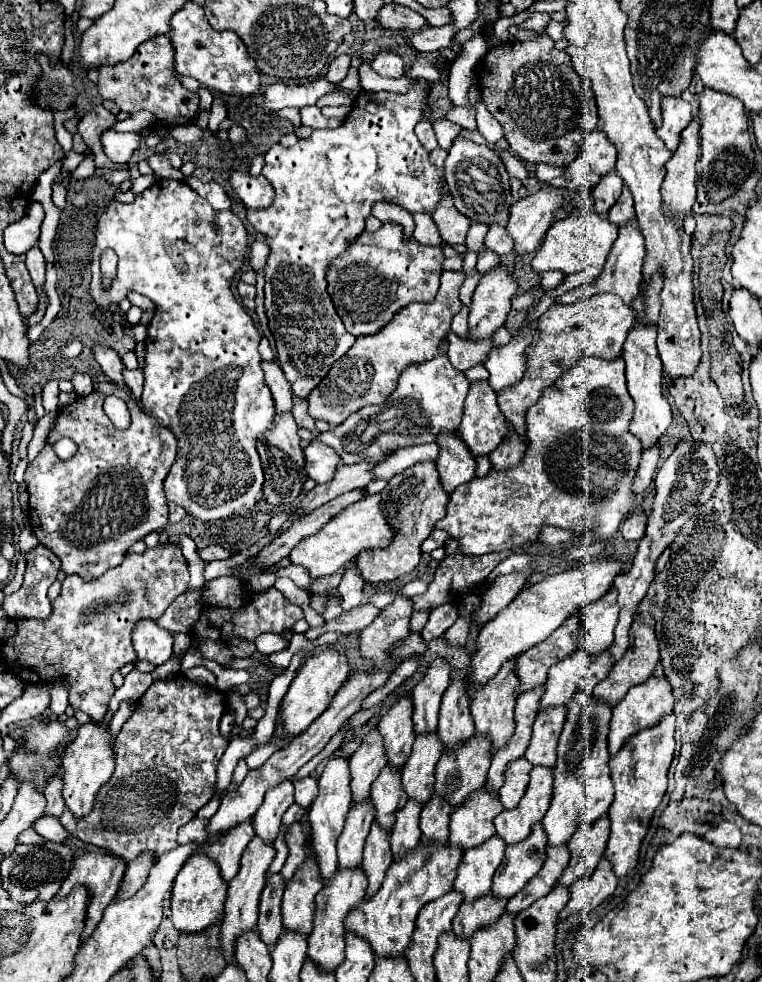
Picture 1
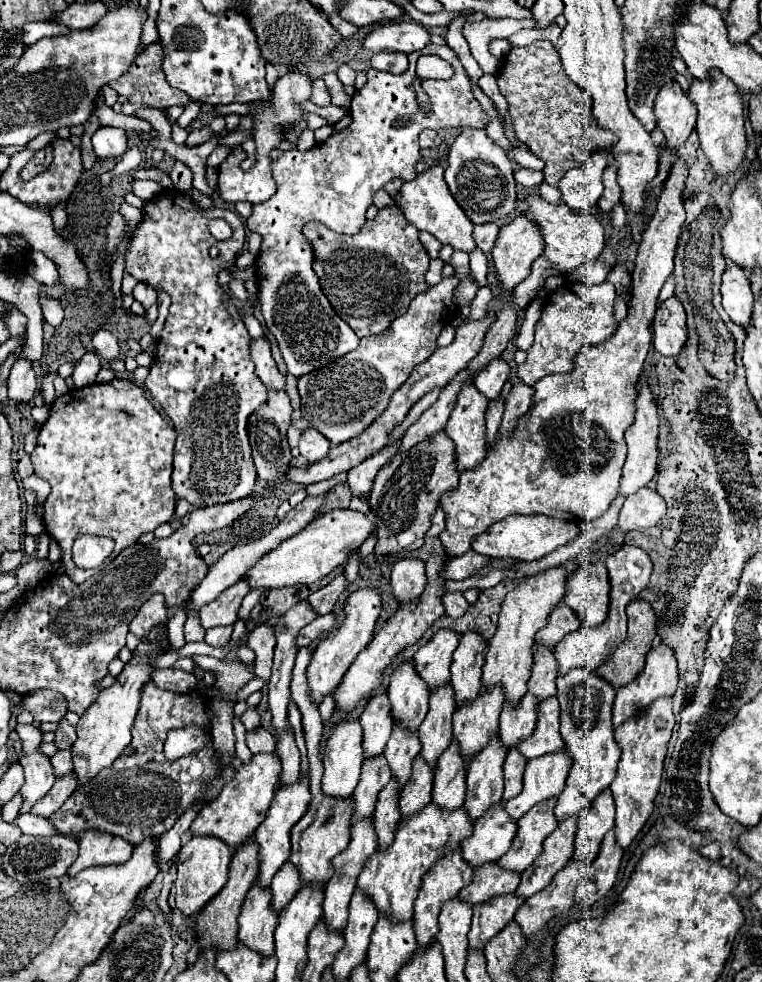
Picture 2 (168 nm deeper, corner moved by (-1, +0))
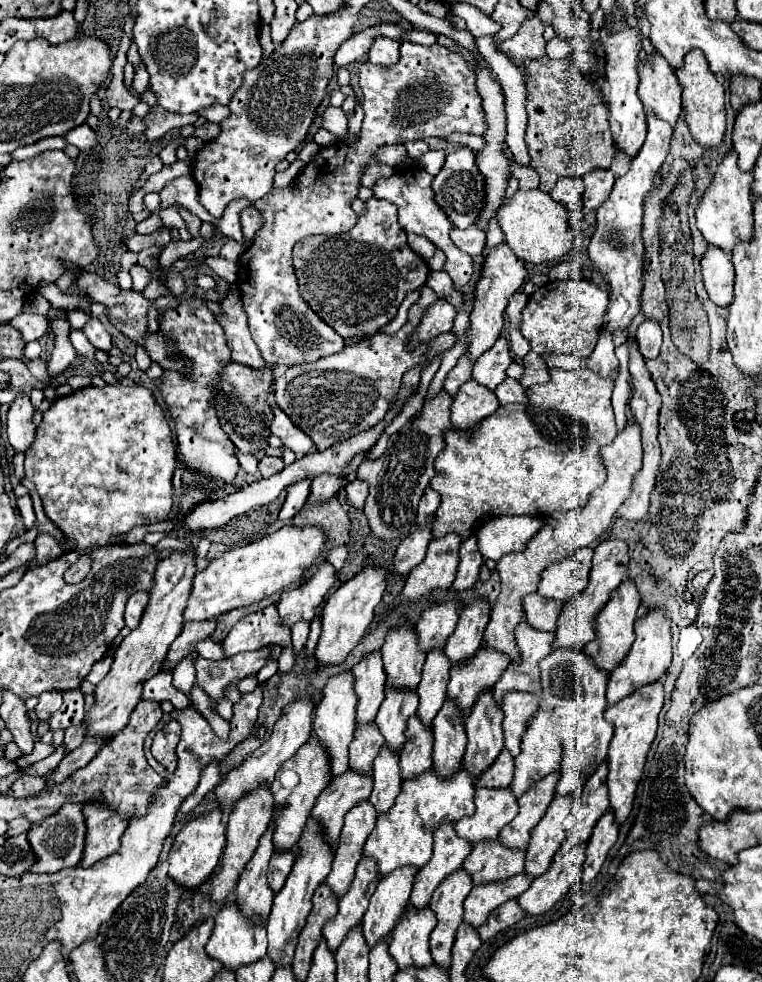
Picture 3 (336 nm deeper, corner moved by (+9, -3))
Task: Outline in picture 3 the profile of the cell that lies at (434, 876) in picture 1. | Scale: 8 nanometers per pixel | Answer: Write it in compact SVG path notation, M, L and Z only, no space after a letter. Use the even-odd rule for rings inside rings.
M430 769L418 779L402 783L402 791L396 797L394 807L388 813L378 815L376 827L366 839L362 855L376 863L378 877L386 877L398 867L424 867L432 855L434 831L444 823L454 823L474 813L474 791L472 777L468 777L464 769L448 781L440 781L434 775L434 769Z

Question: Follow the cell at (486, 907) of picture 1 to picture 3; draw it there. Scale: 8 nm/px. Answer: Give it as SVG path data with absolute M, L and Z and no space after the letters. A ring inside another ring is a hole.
M492 841L492 845L474 845L462 867L474 885L496 883L524 871L524 853L512 853L498 841Z

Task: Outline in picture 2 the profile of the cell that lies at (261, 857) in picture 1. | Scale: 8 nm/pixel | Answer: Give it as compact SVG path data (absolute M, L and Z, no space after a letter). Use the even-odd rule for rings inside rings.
M298 776L298 780L294 784L278 784L276 792L274 792L274 802L270 804L268 816L266 820L258 826L256 830L256 840L260 844L260 870L258 870L258 884L260 886L270 886L272 876L276 874L276 870L290 858L290 826L294 826L294 822L298 822L298 818L302 818L302 814L306 814L306 806L310 804L310 780L306 776Z

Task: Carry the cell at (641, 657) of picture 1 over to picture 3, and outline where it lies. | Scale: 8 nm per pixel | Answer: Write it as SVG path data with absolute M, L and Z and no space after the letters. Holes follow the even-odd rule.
M626 581L624 585L620 585L620 589L616 589L616 593L612 593L608 605L604 607L604 611L600 613L600 619L596 621L596 639L588 643L588 647L584 647L584 653L592 659L592 663L598 669L604 669L606 673L612 673L622 661L624 657L630 653L632 641L634 641L634 623L636 623L636 611L640 607L640 595L634 587L632 581Z

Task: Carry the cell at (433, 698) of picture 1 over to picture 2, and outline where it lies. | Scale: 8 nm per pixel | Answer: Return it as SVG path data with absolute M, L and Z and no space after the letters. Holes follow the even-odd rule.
M442 628L414 654L416 670L428 682L430 690L438 688L442 682L448 682L452 654L458 646L458 640L460 636L454 630Z

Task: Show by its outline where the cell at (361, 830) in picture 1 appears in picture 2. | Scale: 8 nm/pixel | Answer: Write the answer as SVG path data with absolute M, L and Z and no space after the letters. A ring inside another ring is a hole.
M386 758L364 760L360 782L358 782L356 790L354 790L356 810L354 810L352 822L358 822L362 818L372 816L378 792L386 786L388 780L390 780L390 768L386 766Z

